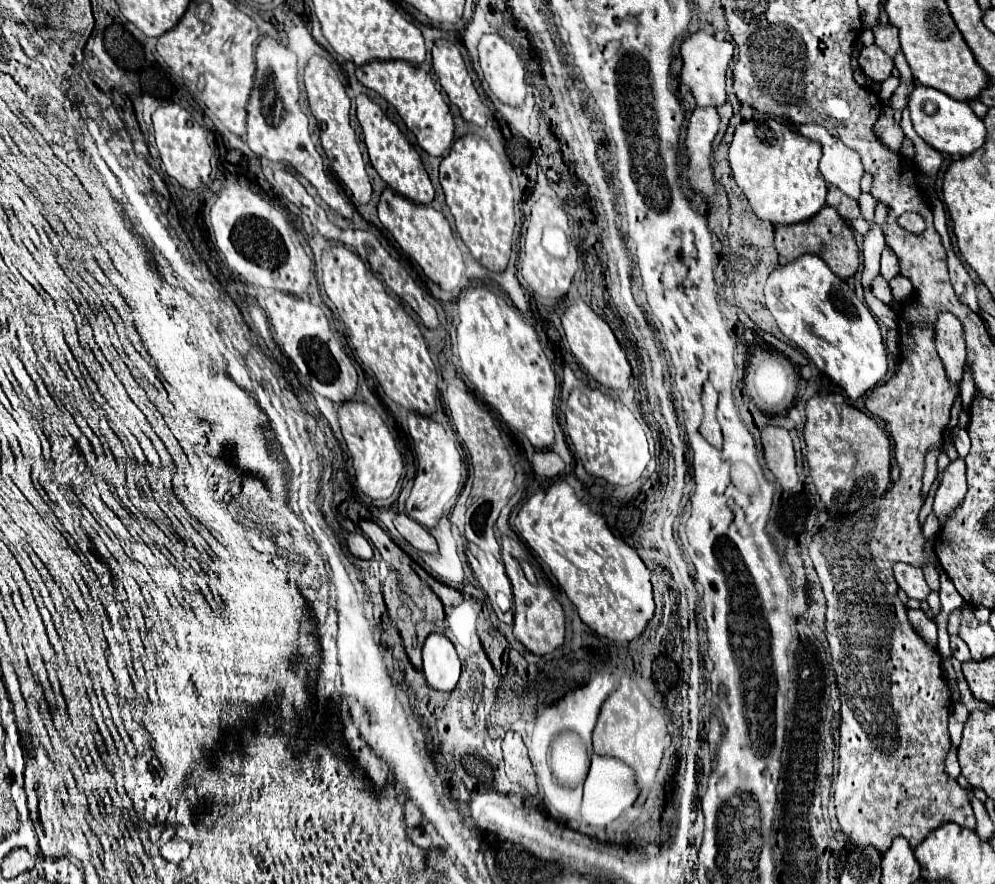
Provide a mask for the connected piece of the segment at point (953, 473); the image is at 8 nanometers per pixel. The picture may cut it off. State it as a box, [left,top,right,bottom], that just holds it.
[934,459,966,523]

